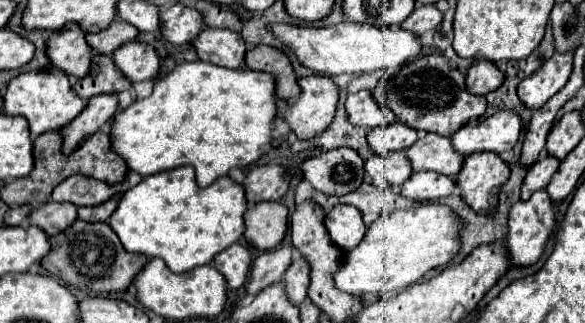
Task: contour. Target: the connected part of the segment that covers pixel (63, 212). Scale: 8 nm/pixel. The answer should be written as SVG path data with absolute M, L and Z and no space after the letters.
M45 202L29 214L29 222L43 228L49 236L55 236L55 234L67 230L75 220L77 220L75 204Z

